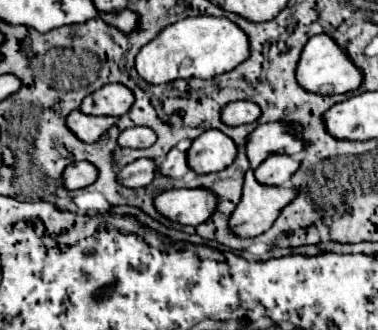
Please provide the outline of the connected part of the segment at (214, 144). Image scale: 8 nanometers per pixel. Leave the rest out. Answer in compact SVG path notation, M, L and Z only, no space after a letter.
M220 130L202 132L186 150L186 162L196 174L220 172L236 158L236 144Z

